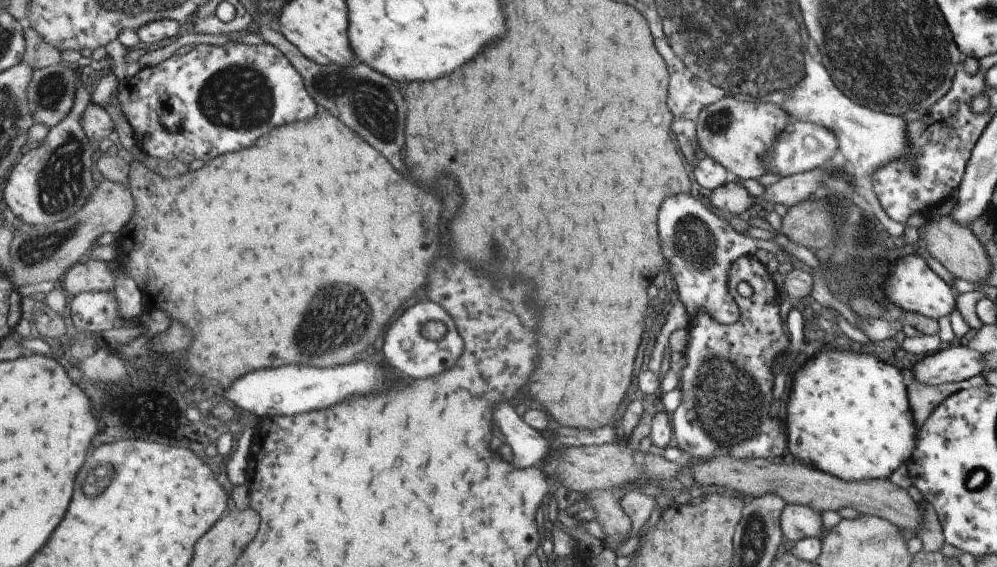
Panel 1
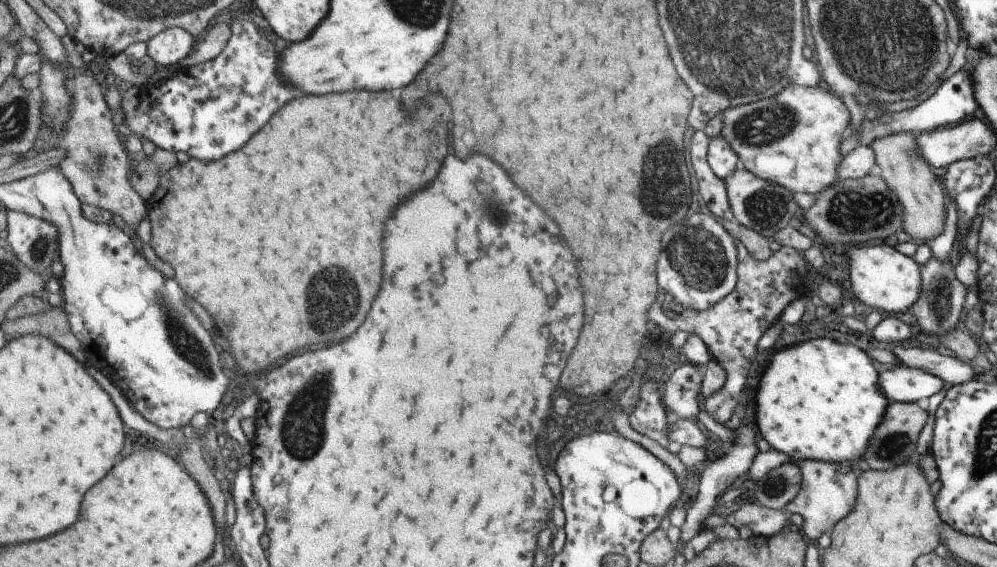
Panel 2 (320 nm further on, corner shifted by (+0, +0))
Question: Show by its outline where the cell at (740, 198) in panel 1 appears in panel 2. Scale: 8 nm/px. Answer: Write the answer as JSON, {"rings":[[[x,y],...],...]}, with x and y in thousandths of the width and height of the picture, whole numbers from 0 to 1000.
{"rings":[[[742,291],[725,319],[734,379],[743,399],[752,402],[770,420],[775,416],[779,406],[796,395],[793,384],[801,363],[797,358],[792,335],[761,314]]]}

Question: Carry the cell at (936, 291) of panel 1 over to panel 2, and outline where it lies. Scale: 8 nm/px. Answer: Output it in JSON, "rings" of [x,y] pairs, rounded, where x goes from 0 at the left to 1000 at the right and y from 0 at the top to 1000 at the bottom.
{"rings":[[[893,425],[865,434],[856,432],[844,448],[849,455],[856,522],[868,540],[907,561],[907,550],[915,541],[916,531],[922,522],[922,467],[916,462],[914,453],[899,444]]]}

